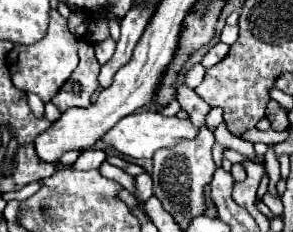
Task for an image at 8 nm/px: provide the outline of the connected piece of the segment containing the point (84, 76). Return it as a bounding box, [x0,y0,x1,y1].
[53,39,101,111]

